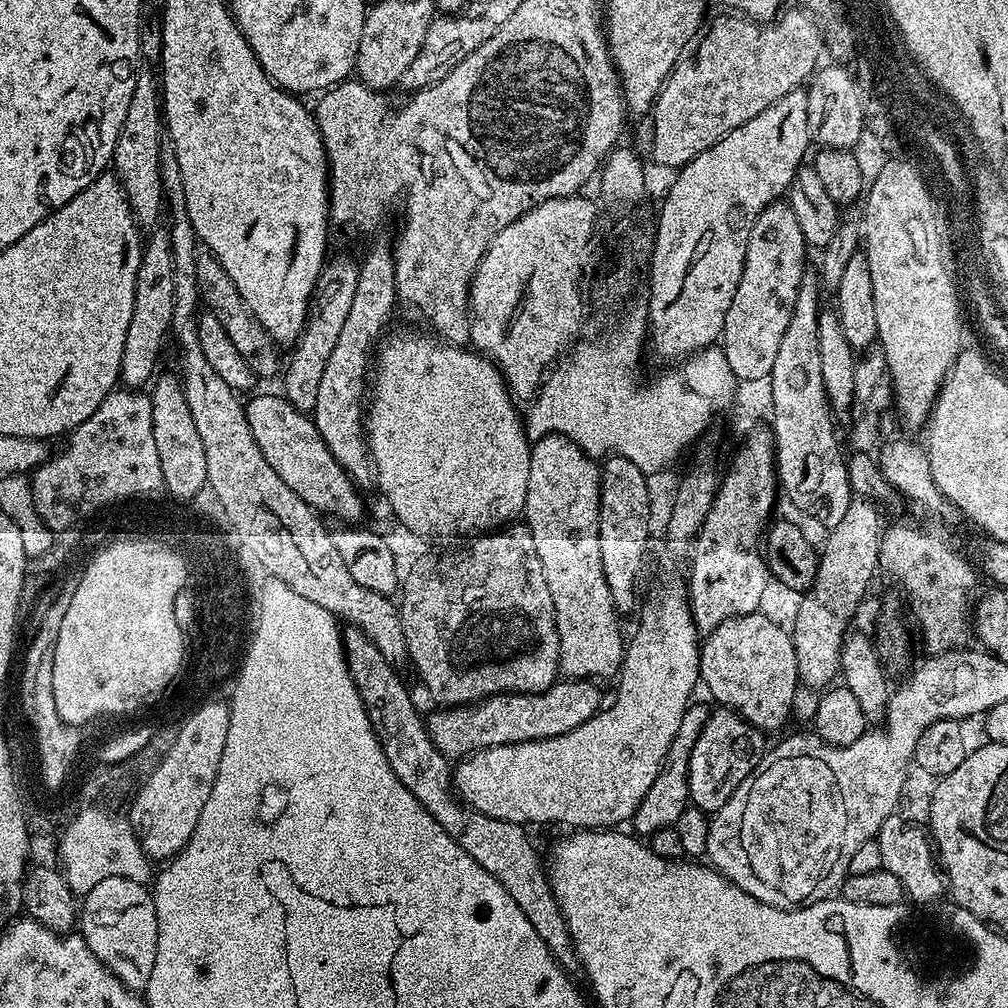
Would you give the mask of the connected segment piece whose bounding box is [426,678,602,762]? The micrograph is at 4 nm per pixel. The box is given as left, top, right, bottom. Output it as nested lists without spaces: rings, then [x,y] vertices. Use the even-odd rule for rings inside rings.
[[[564,678],[545,692],[505,692],[475,704],[440,706],[432,710],[436,712],[427,713],[428,737],[441,754],[456,762],[482,748],[561,736],[601,711],[600,688],[596,684],[592,680]]]

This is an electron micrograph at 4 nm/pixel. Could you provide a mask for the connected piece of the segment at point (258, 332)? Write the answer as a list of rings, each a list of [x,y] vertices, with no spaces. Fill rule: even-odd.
[[[200,254],[196,257],[196,291],[203,307],[218,322],[222,322],[222,330],[226,330],[226,338],[234,342],[234,350],[242,354],[248,361],[249,368],[257,377],[272,376],[281,371],[282,360],[277,345],[268,336],[268,332],[256,321],[252,311],[244,304],[242,294],[238,294],[238,286],[234,286],[234,281],[230,279],[230,274],[216,261],[216,257],[211,254]]]

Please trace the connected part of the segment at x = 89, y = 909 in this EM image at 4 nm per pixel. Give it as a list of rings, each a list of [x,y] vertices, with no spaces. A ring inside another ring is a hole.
[[[105,878],[92,890],[82,896],[82,907],[78,912],[78,932],[83,936],[86,946],[129,990],[139,993],[149,982],[154,970],[154,954],[158,946],[158,918],[154,910],[151,891],[145,885],[130,878]]]

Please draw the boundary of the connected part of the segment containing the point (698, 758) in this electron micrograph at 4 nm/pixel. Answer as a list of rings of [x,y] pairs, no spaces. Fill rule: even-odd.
[[[713,707],[708,713],[708,721],[702,726],[702,734],[698,734],[698,742],[694,742],[694,750],[690,754],[690,774],[688,775],[688,798],[691,807],[701,808],[703,812],[714,814],[738,790],[738,786],[756,770],[764,759],[766,751],[765,733],[752,724],[748,724],[736,712],[729,708]]]

